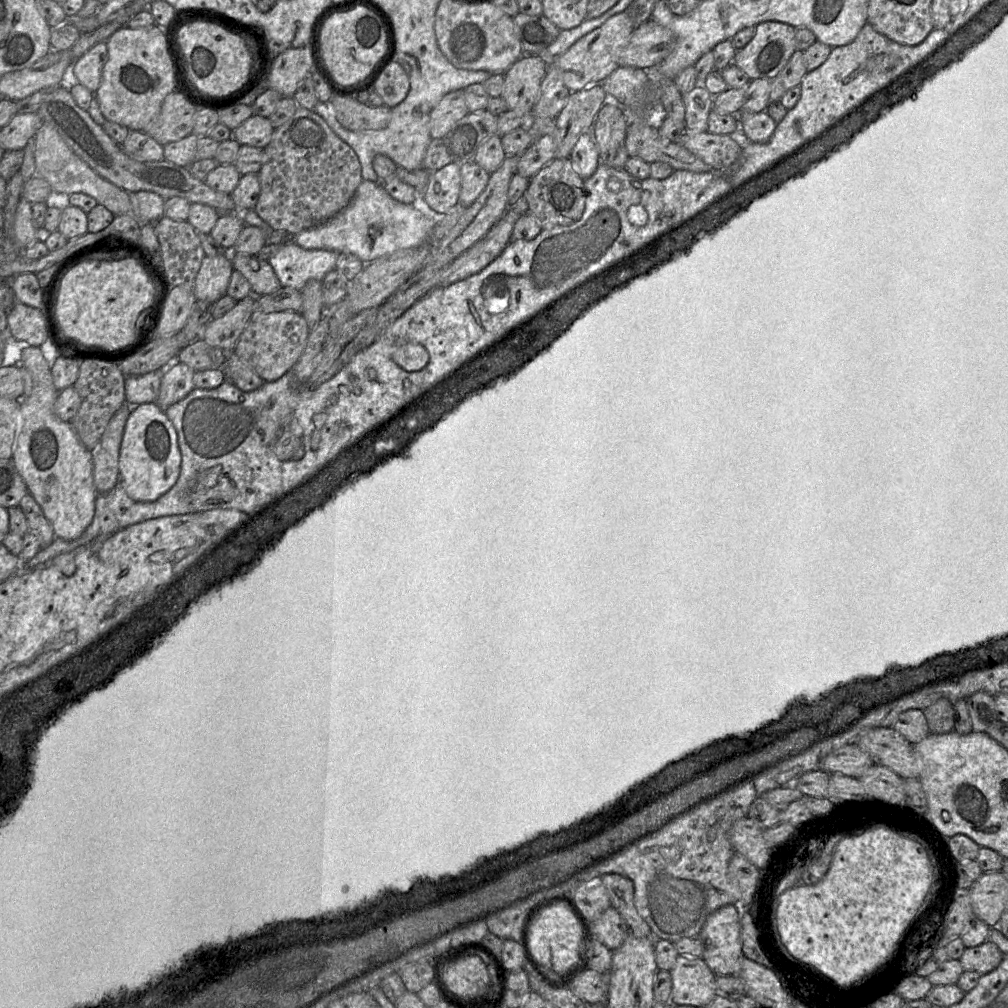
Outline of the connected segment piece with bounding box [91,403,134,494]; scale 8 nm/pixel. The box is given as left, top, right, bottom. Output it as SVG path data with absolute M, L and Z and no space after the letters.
M123 404L110 419L92 452L93 477L97 494L107 493L119 483L119 452L125 424L132 407Z

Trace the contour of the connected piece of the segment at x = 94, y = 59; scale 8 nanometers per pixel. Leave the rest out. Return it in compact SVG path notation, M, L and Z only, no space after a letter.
M101 41L91 47L70 68L70 79L95 92L101 81L103 66L107 59L107 43Z

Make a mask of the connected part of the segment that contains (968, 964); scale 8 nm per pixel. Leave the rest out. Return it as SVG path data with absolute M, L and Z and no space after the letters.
M987 940L979 946L966 948L959 961L964 971L974 971L985 975L996 969L1003 958L1004 955L998 947Z

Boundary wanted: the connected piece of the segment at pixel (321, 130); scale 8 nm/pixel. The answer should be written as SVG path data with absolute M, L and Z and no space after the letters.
M298 106L295 114L288 119L279 128L274 129L269 144L264 148L264 163L258 172L260 182L260 195L254 208L258 216L266 222L274 231L291 236L295 236L299 232L315 227L334 217L342 211L352 200L362 178L361 163L355 151L349 144L343 141L326 123L326 121L318 115L314 110L301 108Z

